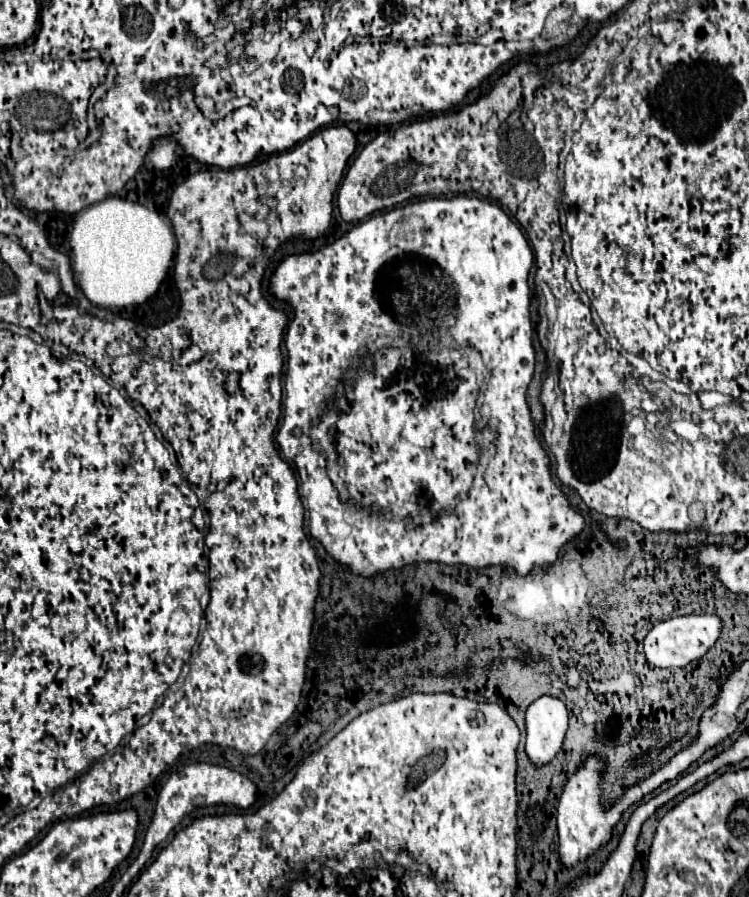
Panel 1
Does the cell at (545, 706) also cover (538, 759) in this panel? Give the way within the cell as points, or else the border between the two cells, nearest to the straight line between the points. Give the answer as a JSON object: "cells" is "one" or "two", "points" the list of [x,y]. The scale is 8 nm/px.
{"cells":"one","points":[[543,733]]}

